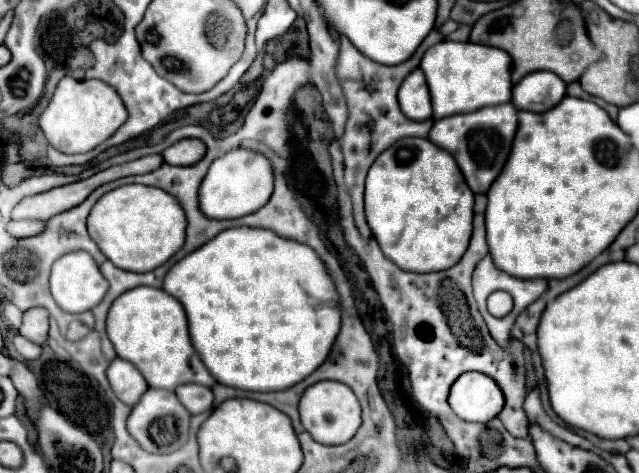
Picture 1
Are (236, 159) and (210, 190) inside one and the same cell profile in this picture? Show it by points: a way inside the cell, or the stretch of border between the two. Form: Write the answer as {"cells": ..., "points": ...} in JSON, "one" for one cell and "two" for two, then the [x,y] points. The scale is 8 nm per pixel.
{"cells":"one","points":[[221,172]]}

